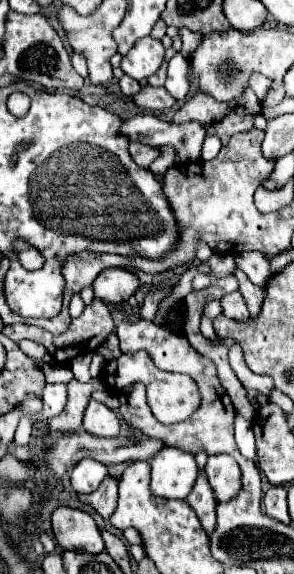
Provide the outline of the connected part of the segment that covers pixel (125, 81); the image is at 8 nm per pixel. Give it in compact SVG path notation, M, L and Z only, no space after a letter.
M123 76L121 80L119 80L119 86L121 86L121 92L125 94L125 96L135 96L139 90L141 90L141 86L139 86L139 82L137 80L133 80L133 78L129 78L129 76Z

